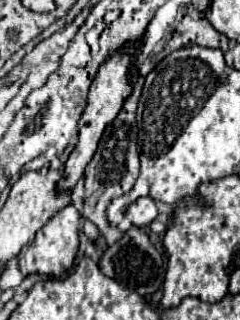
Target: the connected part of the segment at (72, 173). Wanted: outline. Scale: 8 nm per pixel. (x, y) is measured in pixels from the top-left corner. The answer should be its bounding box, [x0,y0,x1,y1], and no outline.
[57,45,133,193]

